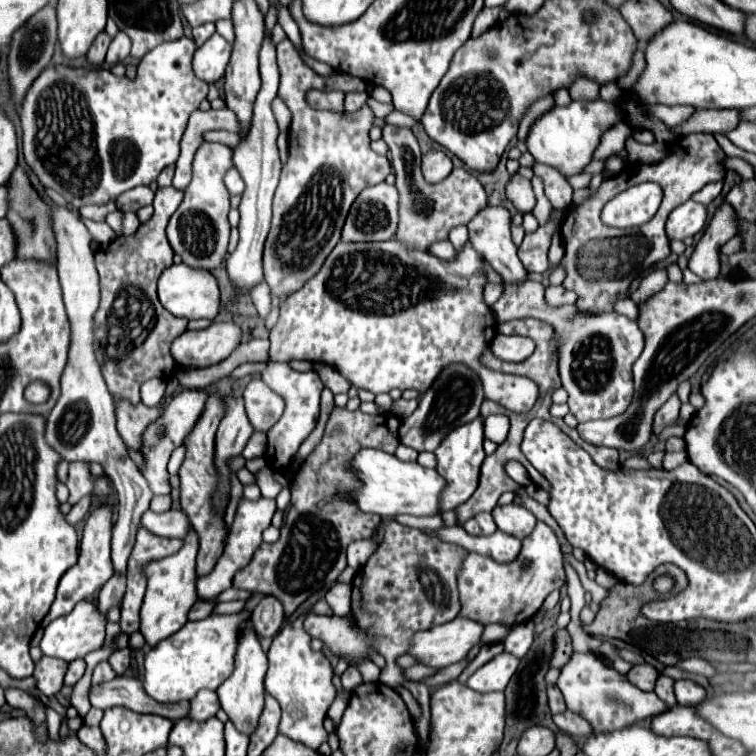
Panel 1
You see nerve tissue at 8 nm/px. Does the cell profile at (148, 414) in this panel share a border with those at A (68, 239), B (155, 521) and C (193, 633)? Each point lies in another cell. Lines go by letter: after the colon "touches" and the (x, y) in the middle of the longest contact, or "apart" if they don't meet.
A: touches (116, 427)
B: apart
C: apart

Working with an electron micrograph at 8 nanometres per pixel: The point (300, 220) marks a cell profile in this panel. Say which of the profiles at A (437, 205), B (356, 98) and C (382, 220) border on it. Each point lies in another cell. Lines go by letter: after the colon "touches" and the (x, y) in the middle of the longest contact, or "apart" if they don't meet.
A: touches (390, 163)
B: touches (355, 110)
C: touches (352, 203)

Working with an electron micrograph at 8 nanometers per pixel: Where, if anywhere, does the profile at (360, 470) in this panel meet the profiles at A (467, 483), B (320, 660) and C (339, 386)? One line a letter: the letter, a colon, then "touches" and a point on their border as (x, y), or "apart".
A: touches (444, 489)
B: apart
C: apart

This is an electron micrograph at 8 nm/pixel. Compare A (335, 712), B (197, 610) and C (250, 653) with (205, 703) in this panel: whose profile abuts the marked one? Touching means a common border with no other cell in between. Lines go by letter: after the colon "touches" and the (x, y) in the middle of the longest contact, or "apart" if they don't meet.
A: apart
B: apart
C: touches (218, 699)

